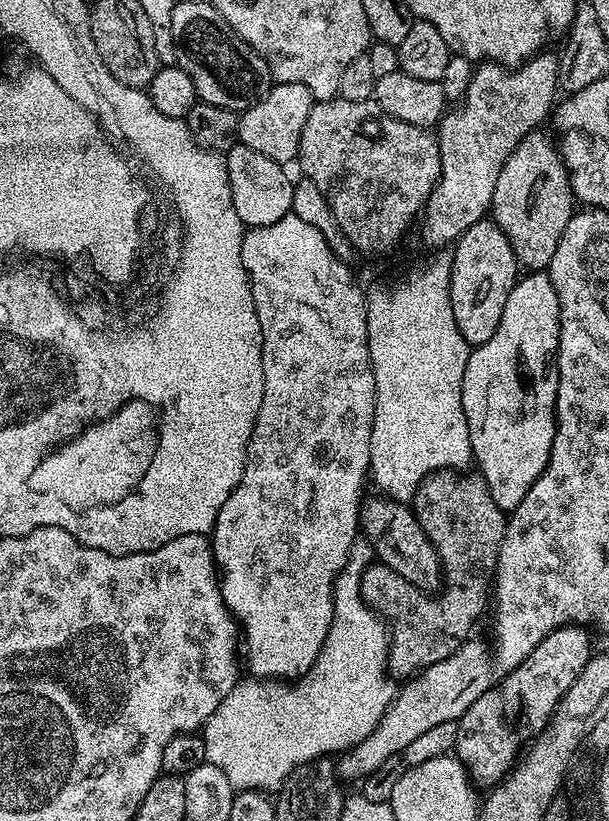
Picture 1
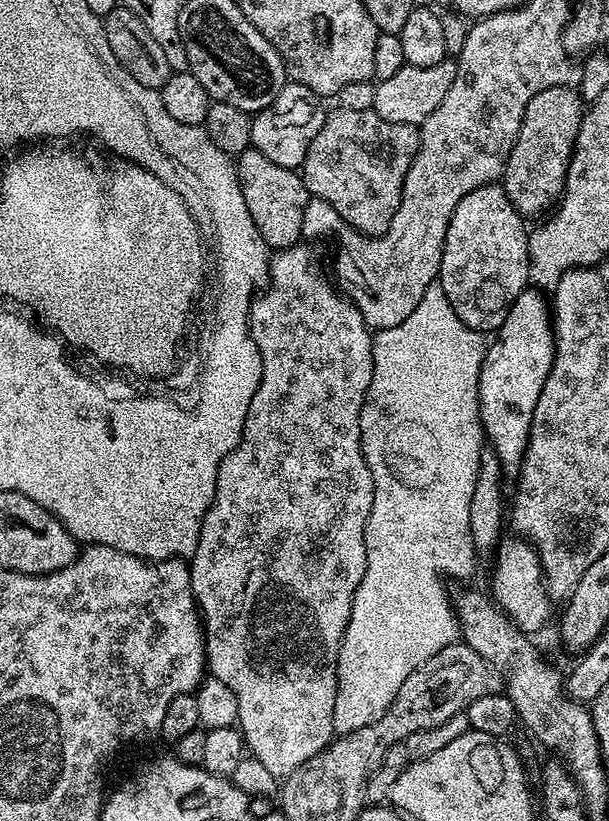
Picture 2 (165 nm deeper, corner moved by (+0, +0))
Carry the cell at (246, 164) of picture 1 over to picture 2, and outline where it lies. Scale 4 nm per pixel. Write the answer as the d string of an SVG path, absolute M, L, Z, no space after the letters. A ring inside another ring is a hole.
M251 146L236 160L236 173L242 186L242 198L246 198L246 207L250 210L250 218L254 218L254 226L258 226L258 234L262 234L269 249L291 248L301 243L305 235L302 230L302 214L306 214L310 199L303 175L299 171L270 162L270 158Z

